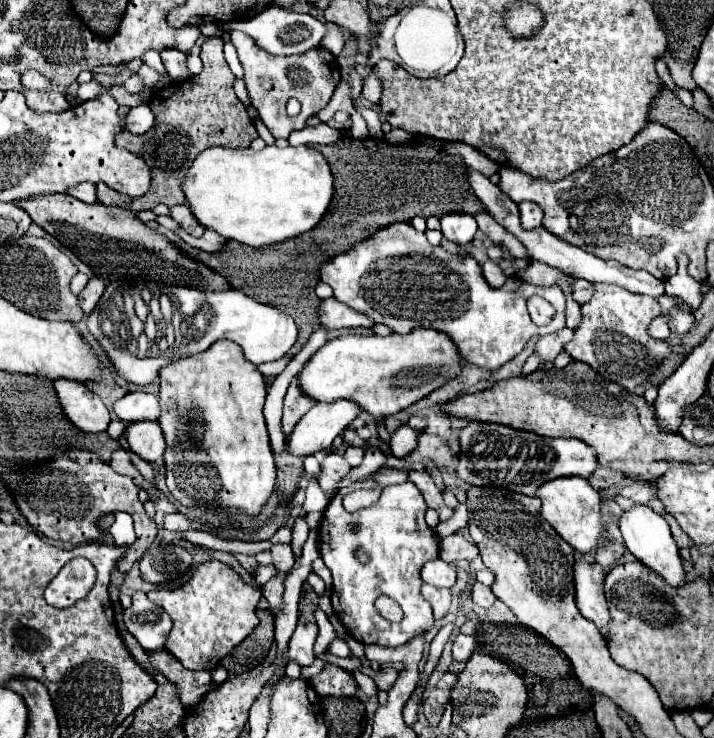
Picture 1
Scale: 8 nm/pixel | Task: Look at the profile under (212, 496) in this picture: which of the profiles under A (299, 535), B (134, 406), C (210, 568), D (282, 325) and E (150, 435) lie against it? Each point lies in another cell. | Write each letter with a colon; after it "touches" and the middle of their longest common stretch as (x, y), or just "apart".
A: apart
B: touches (160, 407)
C: apart
D: touches (205, 350)
E: touches (165, 440)

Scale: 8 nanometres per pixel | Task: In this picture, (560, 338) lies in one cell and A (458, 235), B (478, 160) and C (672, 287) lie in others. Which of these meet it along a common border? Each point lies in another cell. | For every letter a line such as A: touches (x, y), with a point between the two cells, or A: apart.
A: apart
B: apart
C: apart

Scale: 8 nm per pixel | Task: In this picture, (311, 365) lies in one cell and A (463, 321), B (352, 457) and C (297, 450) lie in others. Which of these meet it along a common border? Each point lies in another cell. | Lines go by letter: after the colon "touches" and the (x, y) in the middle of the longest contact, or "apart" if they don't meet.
A: touches (438, 333)
B: apart
C: touches (338, 400)

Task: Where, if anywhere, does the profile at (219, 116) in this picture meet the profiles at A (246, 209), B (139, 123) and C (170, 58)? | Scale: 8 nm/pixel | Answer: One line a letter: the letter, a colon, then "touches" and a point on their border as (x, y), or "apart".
A: touches (197, 157)
B: touches (150, 128)
C: touches (181, 81)

